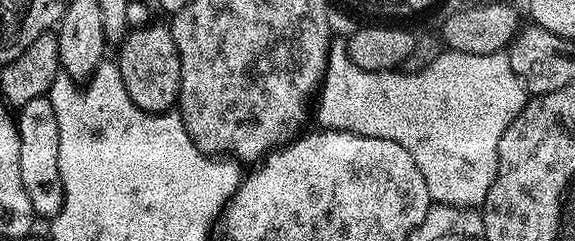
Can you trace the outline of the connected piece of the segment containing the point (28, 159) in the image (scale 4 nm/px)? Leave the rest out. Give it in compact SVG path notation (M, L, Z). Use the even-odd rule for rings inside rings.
M39 96L18 112L20 134L20 173L22 186L30 198L30 206L37 217L55 218L64 208L64 177L60 165L60 126L55 108L47 96Z

